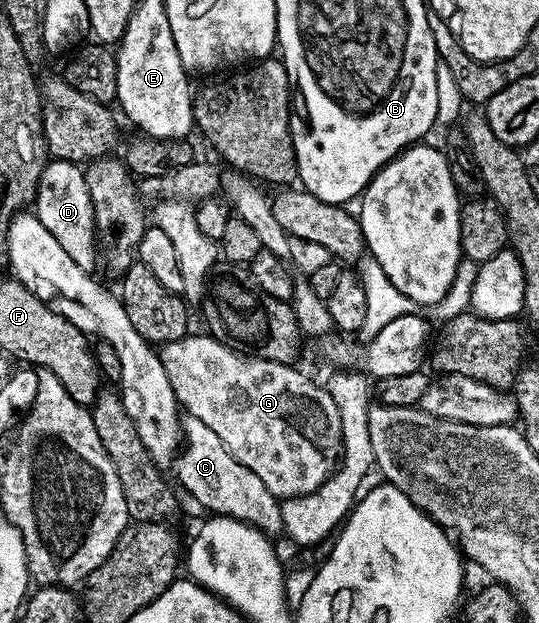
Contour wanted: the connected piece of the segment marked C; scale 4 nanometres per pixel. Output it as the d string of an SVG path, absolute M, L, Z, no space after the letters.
M182 415L182 438L184 442L176 455L178 479L200 506L207 507L214 515L227 515L229 519L244 521L265 535L277 537L283 534L280 500L268 493L268 485L264 485L248 465L240 465L240 461L232 457L220 437L216 437L200 417Z

